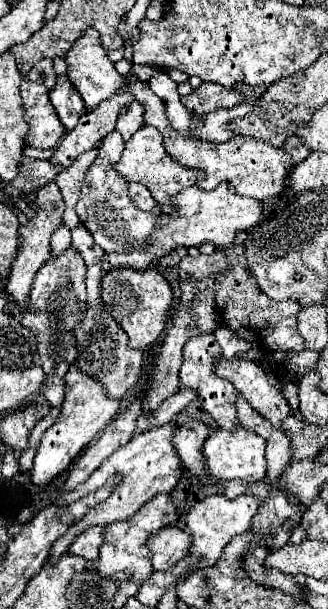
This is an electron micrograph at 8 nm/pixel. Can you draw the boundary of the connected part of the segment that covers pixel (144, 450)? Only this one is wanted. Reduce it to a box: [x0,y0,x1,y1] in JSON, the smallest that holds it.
[48,422,180,562]

